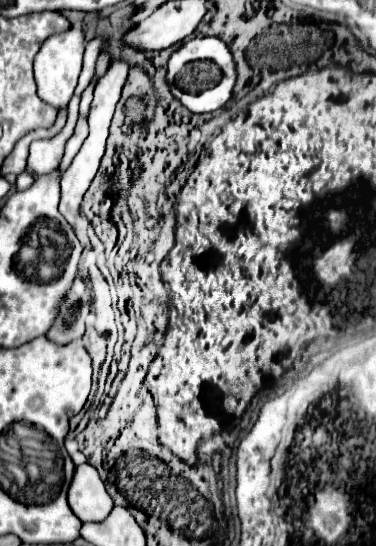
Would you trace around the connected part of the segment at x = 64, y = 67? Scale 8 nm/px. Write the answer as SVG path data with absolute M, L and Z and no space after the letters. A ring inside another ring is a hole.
M72 28L64 34L54 34L42 44L34 60L34 78L38 84L38 96L44 102L52 104L58 110L68 106L82 70L82 54L84 54L84 36L78 28Z

